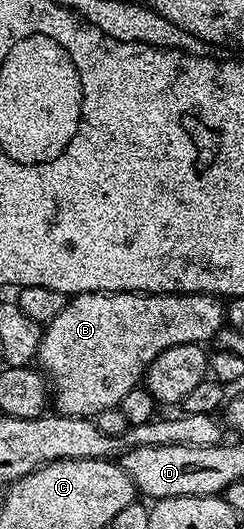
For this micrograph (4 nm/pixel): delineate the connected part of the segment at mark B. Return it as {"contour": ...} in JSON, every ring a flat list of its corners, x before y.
{"contour":[[121,292,118,294,78,294,69,297,65,301,62,312,54,316,43,327,44,335,40,341,40,347,36,353,39,369,42,371,49,387,50,398,55,409,61,414,71,418,91,418,95,419,98,412,106,412,106,408,119,406,121,400,135,386,141,385,142,379,147,374,150,364,159,354,166,352,166,348,174,348,178,344,201,344,211,343,212,337,216,335,226,325,226,306,217,295,214,294,146,294,143,292]]}

